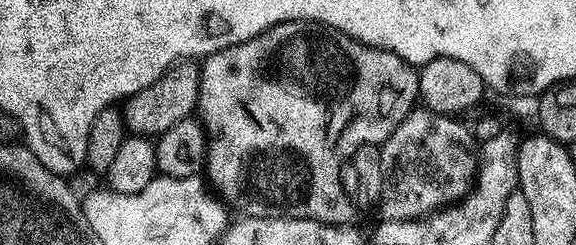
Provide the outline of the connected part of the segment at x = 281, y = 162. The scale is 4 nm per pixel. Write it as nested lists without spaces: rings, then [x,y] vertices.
[[[279,22],[277,26],[272,26],[242,44],[234,44],[207,55],[199,63],[199,67],[200,87],[196,110],[198,121],[206,135],[206,182],[214,191],[215,197],[229,211],[237,210],[235,213],[245,218],[309,218],[331,226],[337,225],[338,218],[332,211],[332,186],[334,191],[342,191],[340,165],[349,161],[360,145],[384,143],[417,105],[420,93],[420,75],[411,62],[404,62],[394,52],[367,46],[365,42],[359,42],[357,38],[351,38],[341,30],[332,30],[318,22]]]

